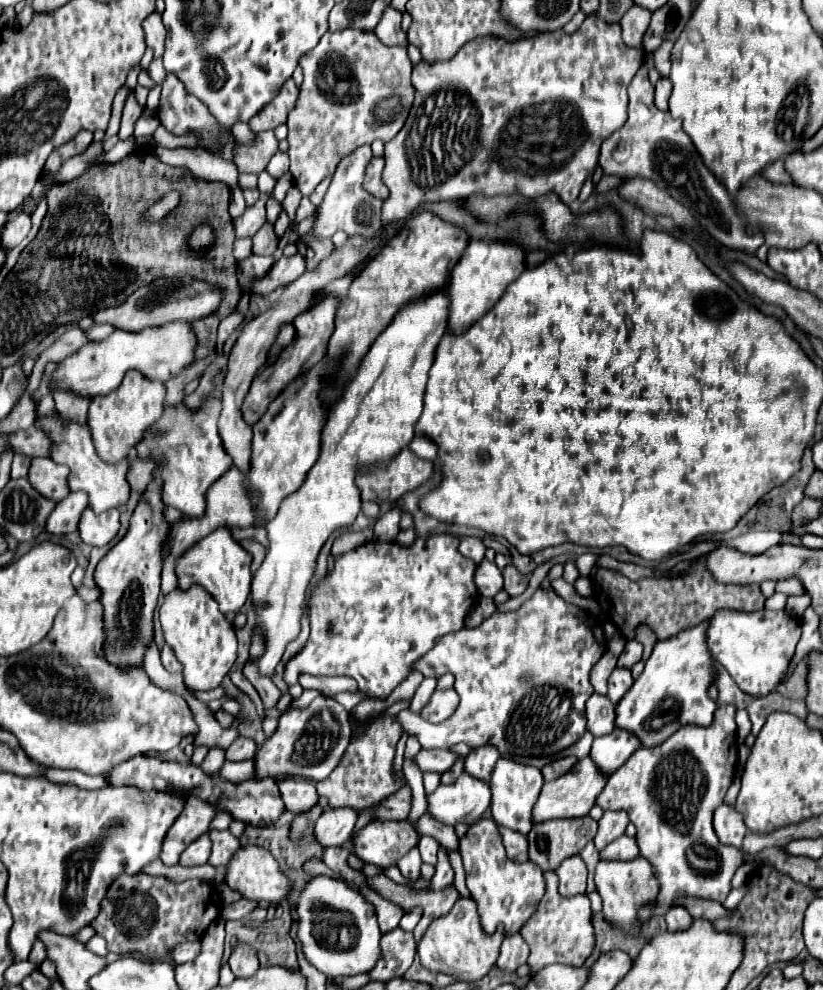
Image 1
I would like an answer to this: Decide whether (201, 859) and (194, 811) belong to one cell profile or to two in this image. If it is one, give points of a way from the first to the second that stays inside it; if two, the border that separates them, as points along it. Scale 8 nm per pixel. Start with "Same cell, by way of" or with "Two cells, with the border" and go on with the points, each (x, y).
Two cells, with the border (179, 864), (181, 853), (183, 853), (183, 851), (185, 851), (185, 849), (193, 841), (196, 841), (199, 837), (201, 837), (202, 834), (208, 833)

